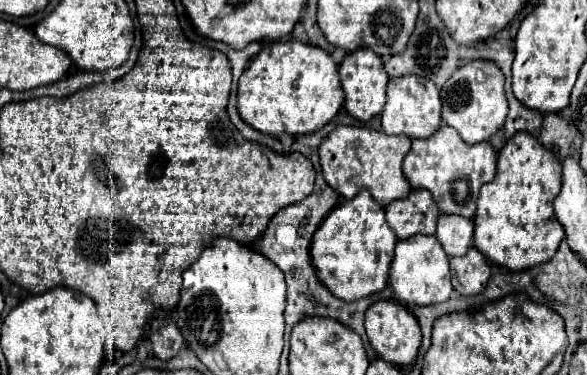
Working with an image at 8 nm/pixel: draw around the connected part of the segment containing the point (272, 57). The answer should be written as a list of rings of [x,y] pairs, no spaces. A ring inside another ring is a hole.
[[[283,40],[267,44],[239,78],[237,108],[241,118],[255,130],[279,138],[281,134],[303,136],[325,126],[343,106],[345,94],[333,58],[311,44]]]

